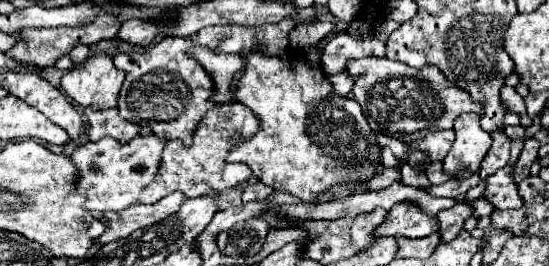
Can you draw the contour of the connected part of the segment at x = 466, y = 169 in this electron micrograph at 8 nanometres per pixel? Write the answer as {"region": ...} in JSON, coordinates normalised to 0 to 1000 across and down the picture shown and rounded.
{"region":[[[847,425],[829,455],[829,538],[807,598],[807,643],[825,673],[851,673],[872,643],[880,590],[894,553],[894,508],[876,485],[869,425]]]}

